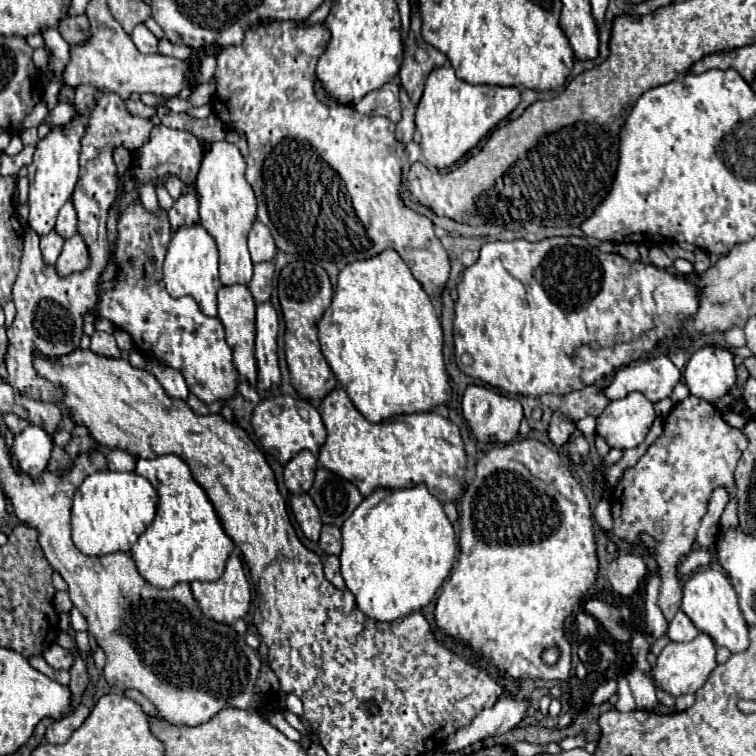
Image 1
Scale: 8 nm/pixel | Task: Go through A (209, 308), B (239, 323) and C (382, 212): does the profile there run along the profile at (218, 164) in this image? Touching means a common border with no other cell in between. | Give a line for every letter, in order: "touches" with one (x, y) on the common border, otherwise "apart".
A: touches (216, 247)
B: touches (235, 284)
C: touches (250, 187)

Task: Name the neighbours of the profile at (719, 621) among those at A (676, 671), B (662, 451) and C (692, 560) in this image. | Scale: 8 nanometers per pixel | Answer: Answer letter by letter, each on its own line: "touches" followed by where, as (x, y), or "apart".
A: touches (710, 637)
B: touches (681, 595)
C: touches (695, 570)

